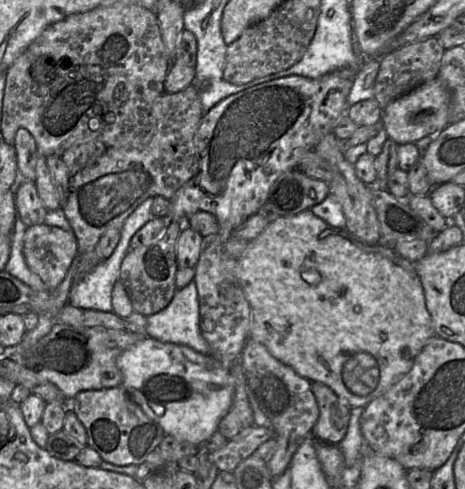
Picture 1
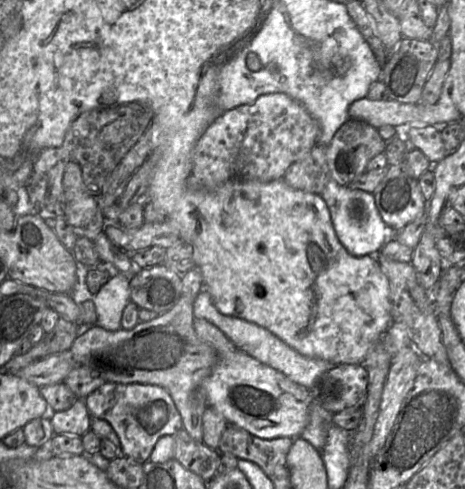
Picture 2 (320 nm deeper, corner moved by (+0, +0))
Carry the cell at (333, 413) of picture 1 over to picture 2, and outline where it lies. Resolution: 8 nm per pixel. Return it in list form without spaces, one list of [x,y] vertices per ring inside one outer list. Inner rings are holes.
[[[338,364],[325,372],[317,384],[310,388],[312,402],[319,402],[335,414],[352,407],[363,407],[368,391],[368,370],[363,364]]]

